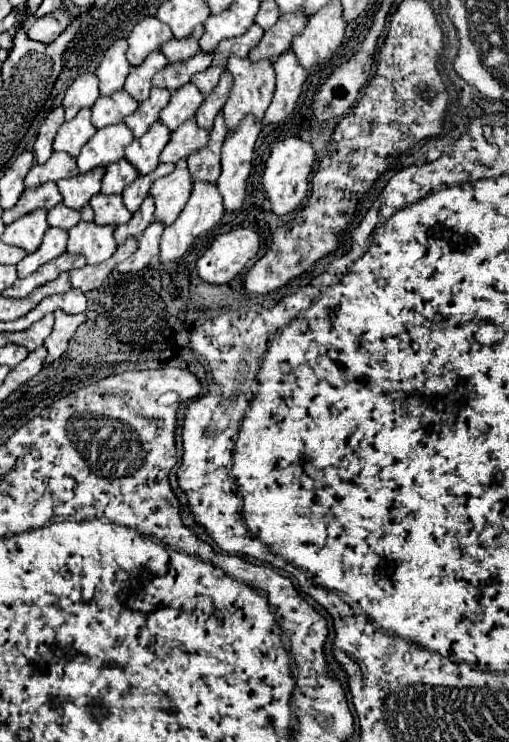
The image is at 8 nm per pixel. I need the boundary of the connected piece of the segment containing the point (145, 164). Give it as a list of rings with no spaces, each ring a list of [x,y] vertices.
[[[156,121],[156,125],[152,125],[144,133],[144,137],[134,139],[126,147],[126,159],[132,165],[136,165],[140,175],[154,171],[158,167],[158,157],[160,157],[164,145],[168,143],[168,137],[170,137],[170,129],[162,121]]]

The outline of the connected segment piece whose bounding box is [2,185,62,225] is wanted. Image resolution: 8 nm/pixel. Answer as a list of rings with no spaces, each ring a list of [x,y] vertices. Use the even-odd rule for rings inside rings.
[[[40,185],[40,189],[26,189],[22,193],[22,197],[18,199],[18,203],[12,209],[4,211],[2,219],[8,225],[34,209],[52,209],[60,201],[62,201],[62,197],[60,197],[60,191],[56,185]]]

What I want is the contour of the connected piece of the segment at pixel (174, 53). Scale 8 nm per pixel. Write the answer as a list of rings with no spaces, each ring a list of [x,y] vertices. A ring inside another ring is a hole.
[[[196,27],[194,33],[192,33],[192,37],[186,37],[186,39],[174,39],[172,37],[170,41],[166,41],[162,45],[162,53],[166,55],[166,59],[170,63],[178,63],[178,61],[188,59],[188,57],[192,57],[192,55],[196,55],[200,51],[198,41],[200,41],[202,33],[204,33],[204,29]]]

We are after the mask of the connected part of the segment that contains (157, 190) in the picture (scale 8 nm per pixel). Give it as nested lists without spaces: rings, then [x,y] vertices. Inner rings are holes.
[[[178,161],[176,169],[170,175],[160,177],[160,181],[154,181],[150,189],[150,193],[156,199],[154,217],[164,225],[174,223],[180,211],[184,209],[190,191],[192,191],[192,179],[188,173],[188,165],[186,161]]]

